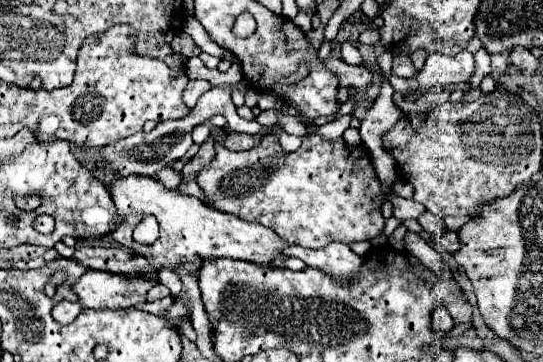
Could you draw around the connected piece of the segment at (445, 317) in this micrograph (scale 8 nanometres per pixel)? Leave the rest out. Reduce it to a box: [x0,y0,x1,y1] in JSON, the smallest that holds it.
[432,303,454,331]

